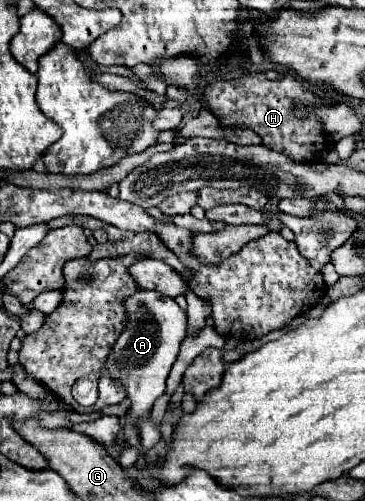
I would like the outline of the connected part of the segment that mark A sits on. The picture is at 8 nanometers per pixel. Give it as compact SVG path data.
M137 290L123 302L123 306L127 312L127 324L107 356L105 368L101 372L107 372L125 388L131 402L129 420L133 430L139 434L139 422L149 418L153 402L165 392L165 380L187 334L187 314L173 298L157 290Z

